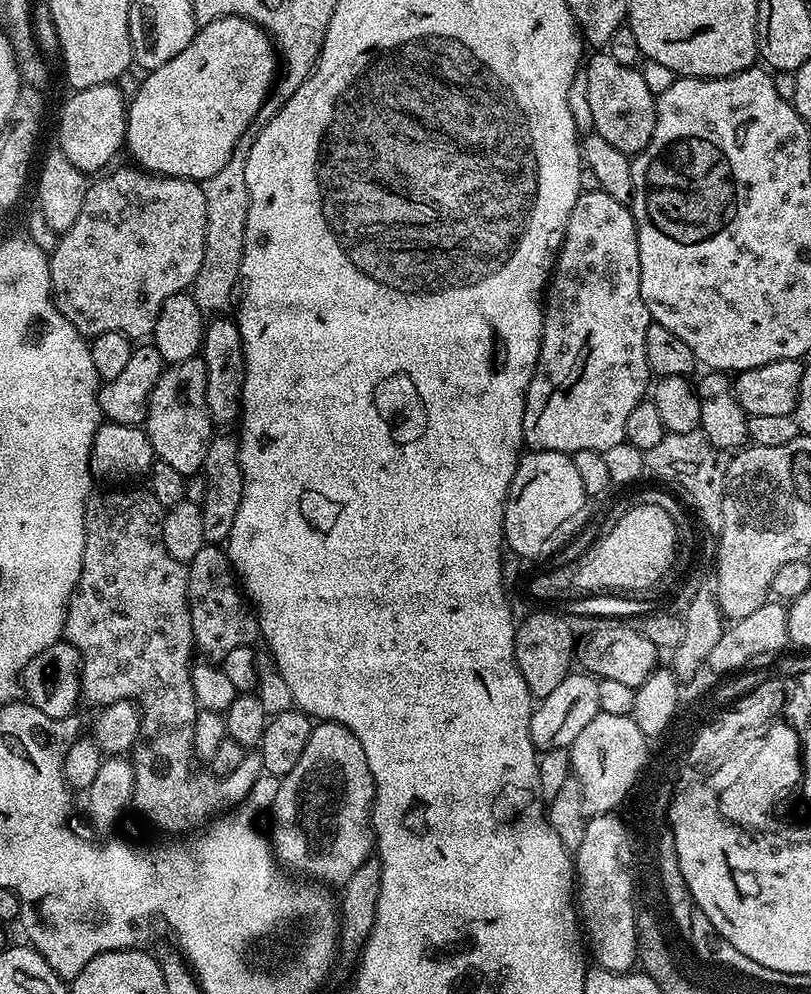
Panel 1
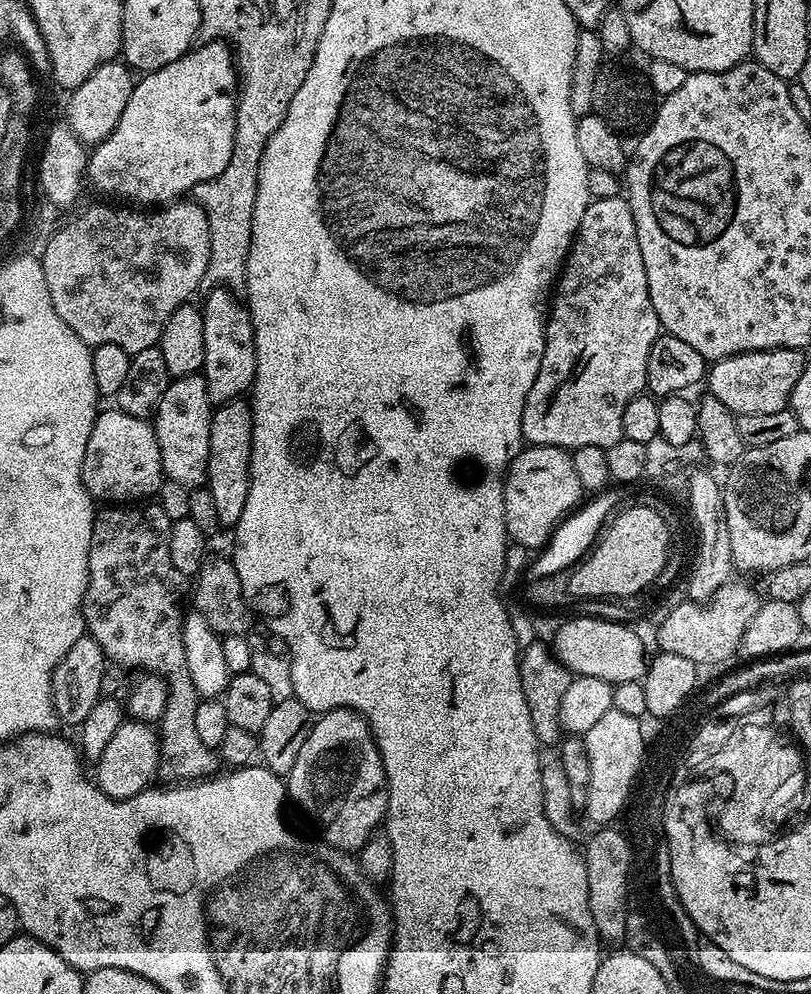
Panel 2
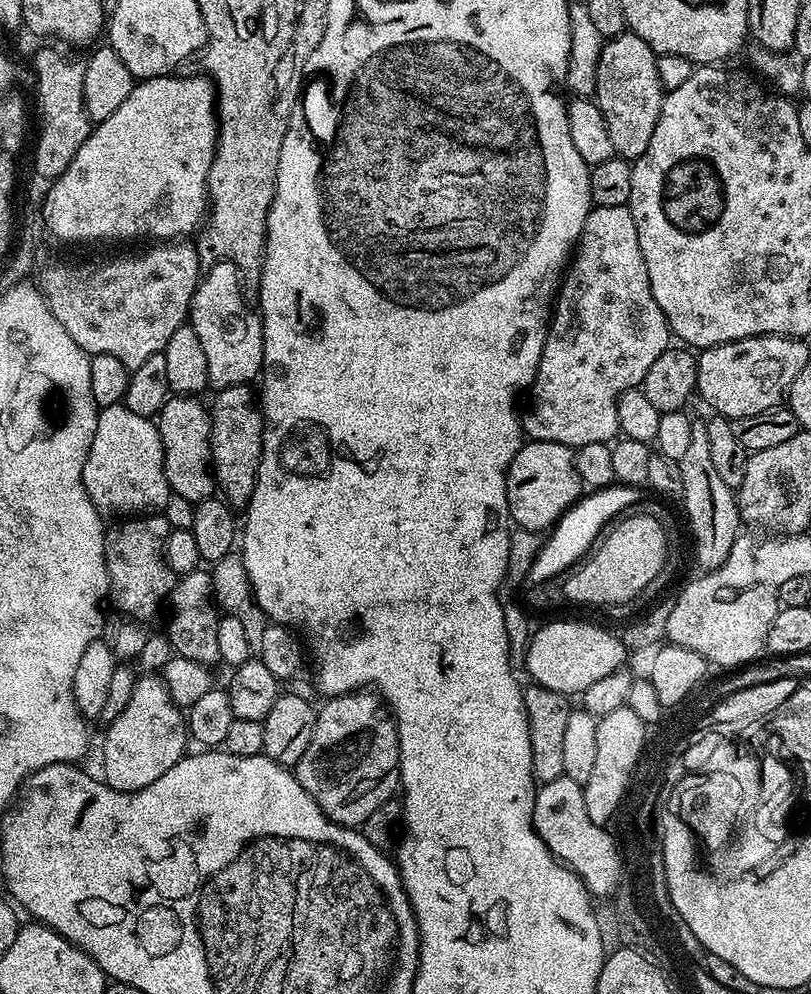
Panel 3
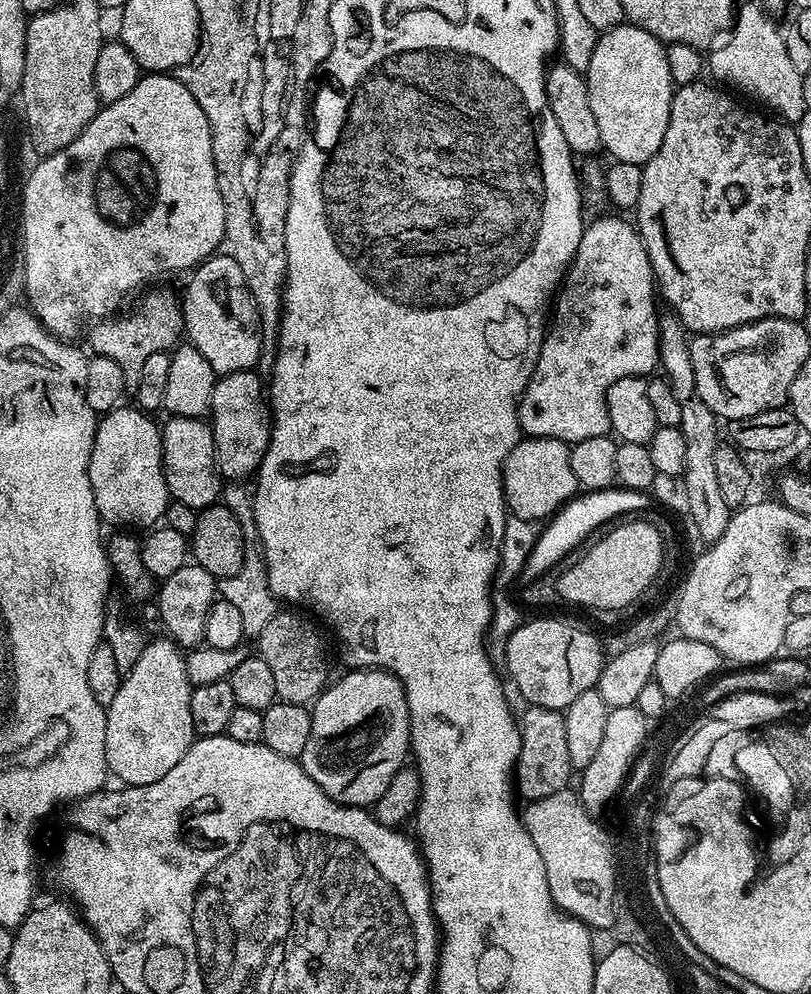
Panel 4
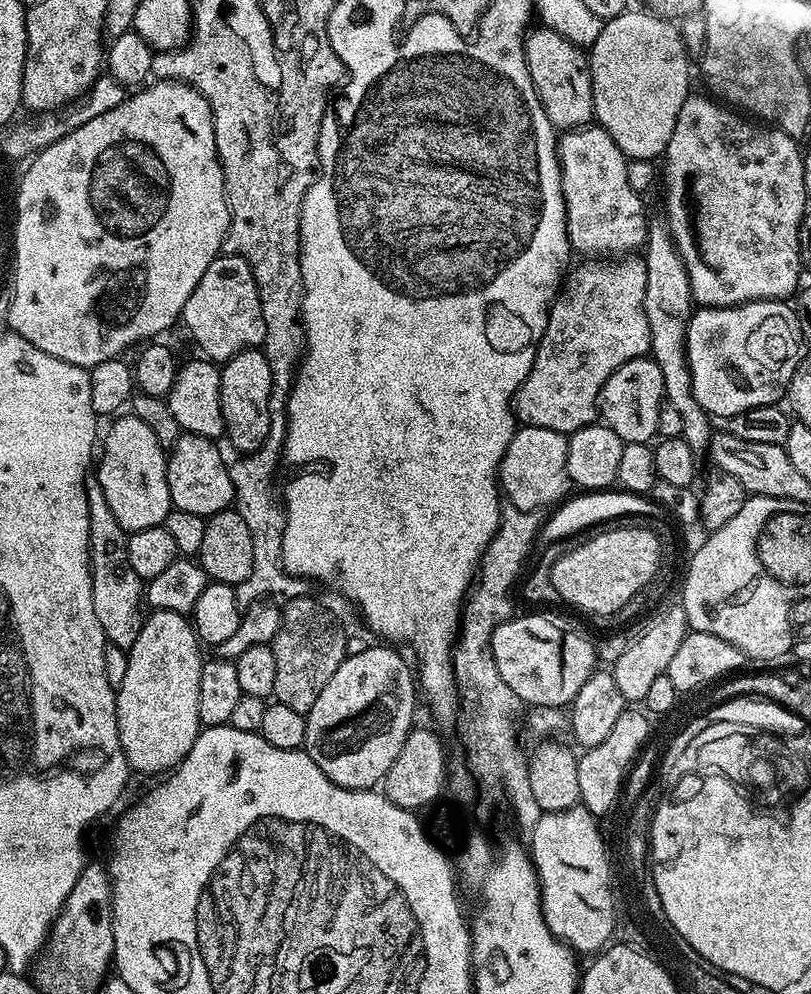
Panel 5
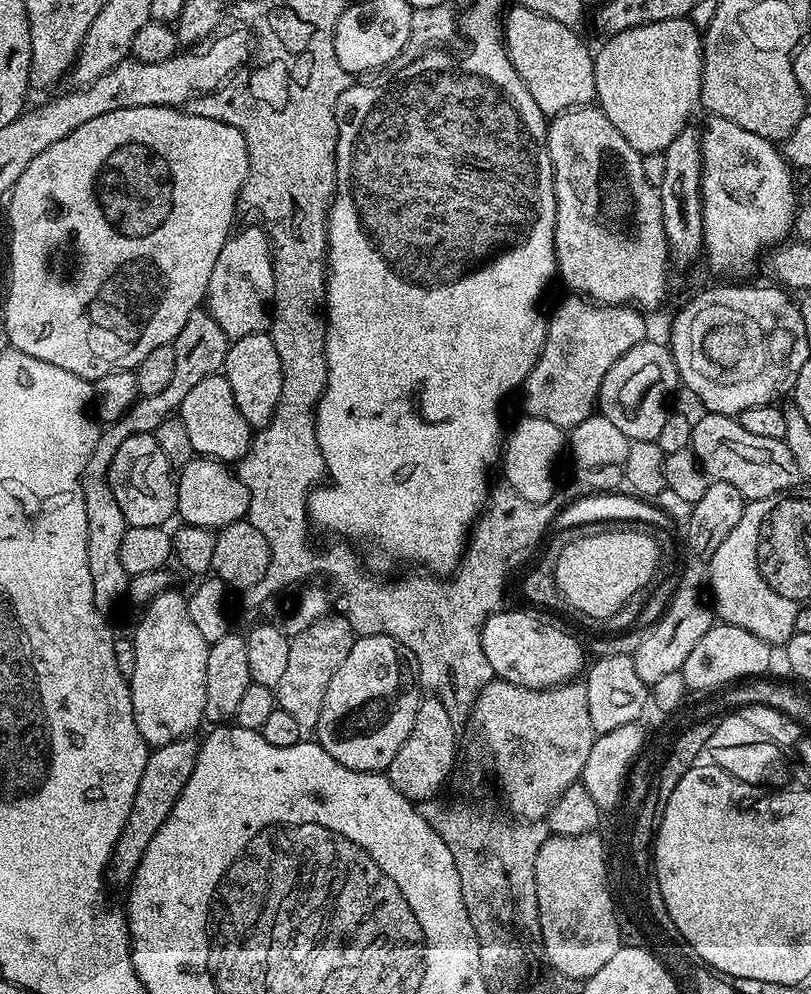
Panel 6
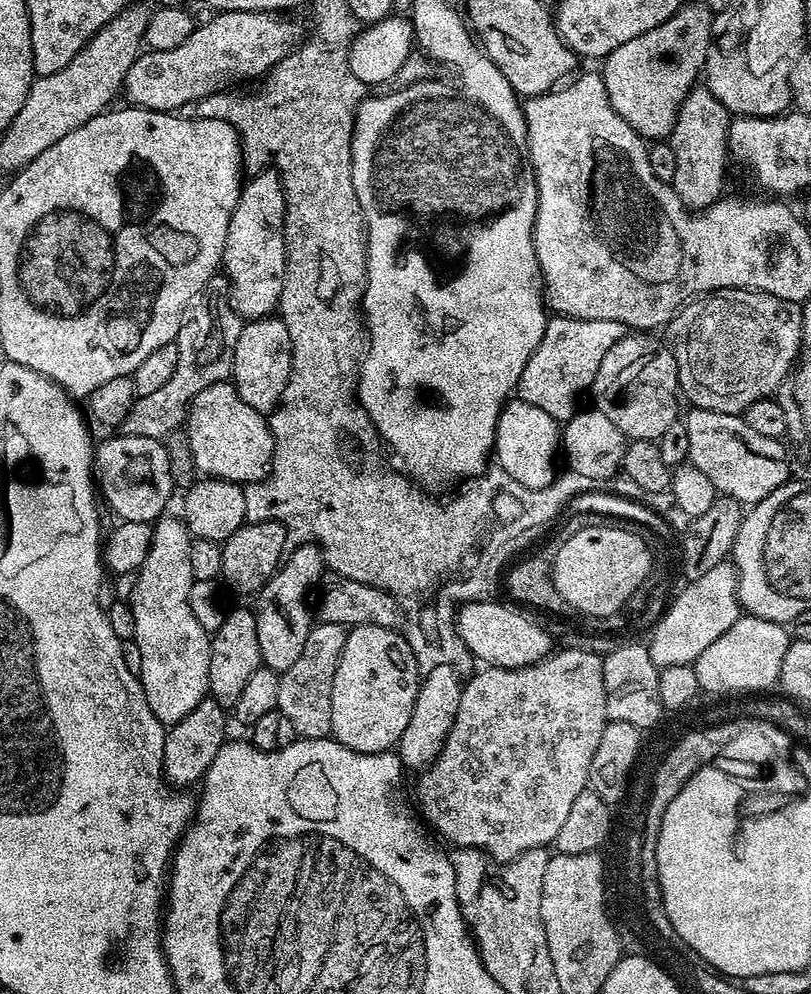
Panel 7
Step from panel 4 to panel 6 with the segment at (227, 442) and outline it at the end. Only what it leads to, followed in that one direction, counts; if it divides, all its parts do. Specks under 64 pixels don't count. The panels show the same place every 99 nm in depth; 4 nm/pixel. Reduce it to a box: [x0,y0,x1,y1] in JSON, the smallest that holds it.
[222,332,282,430]

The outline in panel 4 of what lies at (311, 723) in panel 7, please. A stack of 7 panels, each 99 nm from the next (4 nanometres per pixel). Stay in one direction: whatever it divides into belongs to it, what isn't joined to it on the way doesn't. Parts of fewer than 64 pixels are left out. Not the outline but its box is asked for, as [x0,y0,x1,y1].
[258,610,329,705]

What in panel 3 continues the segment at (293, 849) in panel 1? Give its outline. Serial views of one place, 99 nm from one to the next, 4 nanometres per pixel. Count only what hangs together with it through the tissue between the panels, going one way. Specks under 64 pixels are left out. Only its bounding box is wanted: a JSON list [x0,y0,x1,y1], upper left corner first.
[294,690,400,829]

